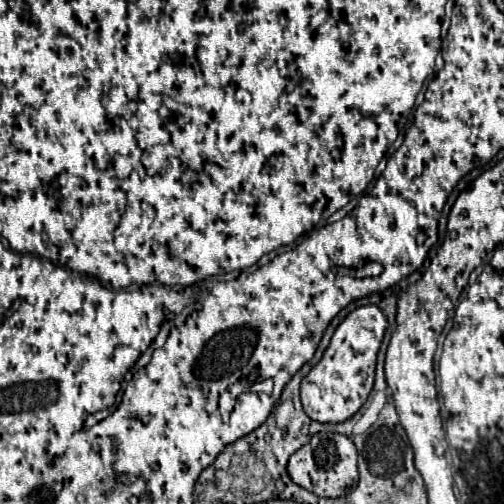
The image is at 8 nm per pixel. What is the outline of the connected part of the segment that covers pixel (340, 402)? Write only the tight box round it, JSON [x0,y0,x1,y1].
[301,305,387,423]

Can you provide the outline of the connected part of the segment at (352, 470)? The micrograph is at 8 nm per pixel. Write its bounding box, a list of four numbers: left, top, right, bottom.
[287,433,359,497]

